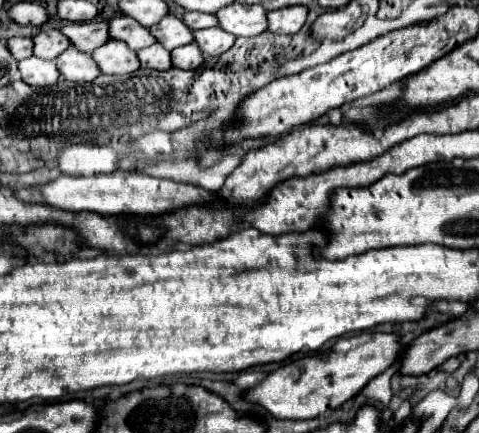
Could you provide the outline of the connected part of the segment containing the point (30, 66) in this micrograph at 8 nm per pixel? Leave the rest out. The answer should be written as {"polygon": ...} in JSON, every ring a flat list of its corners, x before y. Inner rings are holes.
{"polygon":[[29,57,19,63,19,73,25,83,35,87,49,87,55,85,61,77,55,61,45,61,39,57]]}

